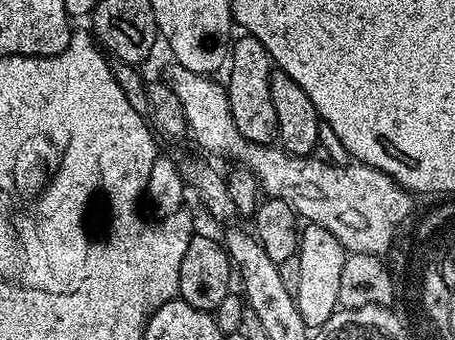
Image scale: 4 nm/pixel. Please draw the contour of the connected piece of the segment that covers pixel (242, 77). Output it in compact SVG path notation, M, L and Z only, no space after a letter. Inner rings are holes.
M239 35L234 38L229 49L229 70L231 74L225 80L227 98L229 99L229 111L233 111L233 123L237 123L237 131L245 135L247 141L254 145L274 146L279 139L279 128L277 127L277 111L273 107L273 99L269 96L269 79L273 72L273 62L269 51L257 38L250 35Z

